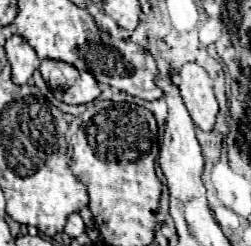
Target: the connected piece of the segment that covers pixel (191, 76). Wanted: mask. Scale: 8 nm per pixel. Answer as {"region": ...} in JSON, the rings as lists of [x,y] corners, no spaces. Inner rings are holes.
{"region":[[[186,63],[178,73],[178,87],[192,121],[202,131],[210,131],[218,115],[218,101],[206,69],[196,63]]]}

